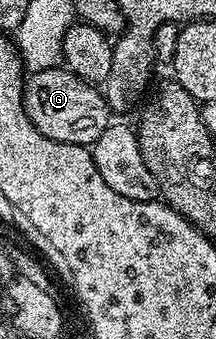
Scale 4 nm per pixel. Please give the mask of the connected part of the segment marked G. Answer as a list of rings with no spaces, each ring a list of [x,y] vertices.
[[[63,66],[32,72],[26,77],[23,109],[27,111],[29,122],[33,122],[33,126],[37,126],[41,134],[45,134],[45,138],[53,138],[53,142],[66,144],[94,144],[113,120],[106,95],[96,85],[80,76],[74,76]]]

